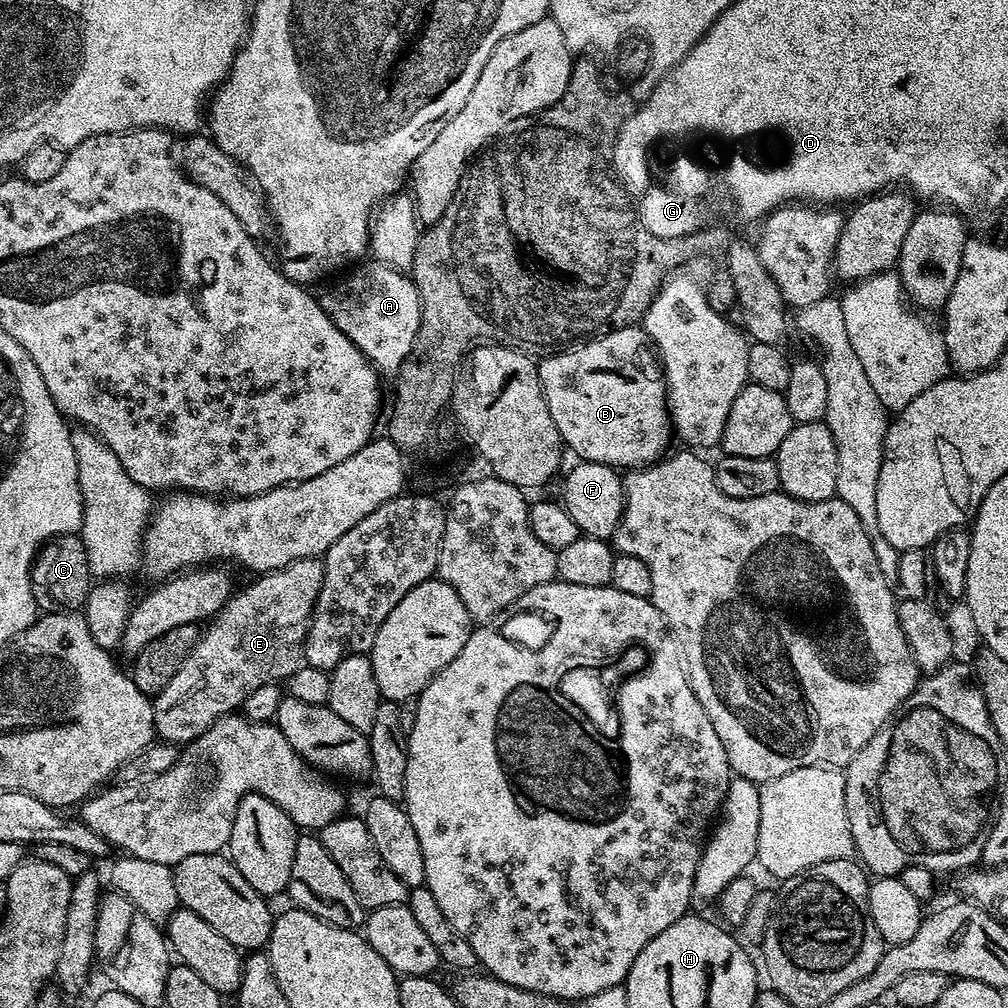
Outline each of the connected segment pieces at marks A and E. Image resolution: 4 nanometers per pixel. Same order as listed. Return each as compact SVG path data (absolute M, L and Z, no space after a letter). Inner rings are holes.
M375 258L369 261L369 264L357 263L344 274L349 276L341 275L341 280L319 293L318 299L330 322L366 354L377 372L396 374L415 344L420 322L420 295L407 271L391 268Z
M308 557L306 559L298 559L288 564L278 571L263 573L259 575L252 584L248 585L244 590L233 593L225 603L224 607L211 619L210 625L206 632L201 633L195 646L190 650L190 654L186 658L186 662L182 662L182 666L178 666L178 674L174 674L174 678L170 678L170 682L166 682L166 686L157 692L152 700L152 717L154 718L154 726L156 727L155 735L161 741L174 744L177 746L187 746L192 741L197 740L205 730L212 725L219 716L232 714L243 705L246 698L253 694L254 690L264 687L267 684L287 681L304 664L304 642L308 636L309 626L312 623L313 608L316 605L318 594L321 592L322 582L324 581L323 561L317 557Z

